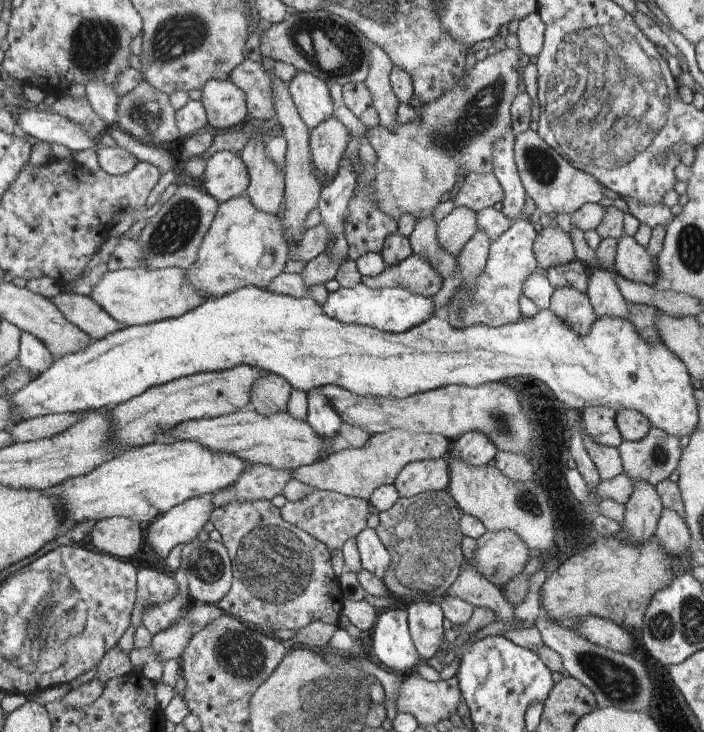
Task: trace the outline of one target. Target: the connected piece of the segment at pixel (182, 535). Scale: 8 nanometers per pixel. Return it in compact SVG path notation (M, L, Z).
M214 495L185 500L147 525L146 544L156 556L165 559L178 544L189 543L198 537L206 522L212 520Z

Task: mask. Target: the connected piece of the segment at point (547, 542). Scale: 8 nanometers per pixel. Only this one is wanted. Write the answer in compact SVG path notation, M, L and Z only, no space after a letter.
M450 455L450 496L461 505L464 512L475 516L484 524L486 531L512 530L525 541L530 550L538 550L542 557L554 546L553 510L548 506L546 492L538 482L514 482L490 464L474 466L466 460L456 460Z

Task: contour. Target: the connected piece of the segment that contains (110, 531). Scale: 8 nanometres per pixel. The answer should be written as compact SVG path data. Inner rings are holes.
M124 516L97 521L89 535L96 550L124 560L132 558L142 546L140 526Z

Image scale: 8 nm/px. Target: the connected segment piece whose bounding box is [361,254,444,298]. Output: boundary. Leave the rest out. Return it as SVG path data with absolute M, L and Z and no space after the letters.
M412 254L396 266L387 266L375 277L361 275L361 282L373 289L402 287L414 294L435 296L442 287L442 276L431 264L418 254Z

